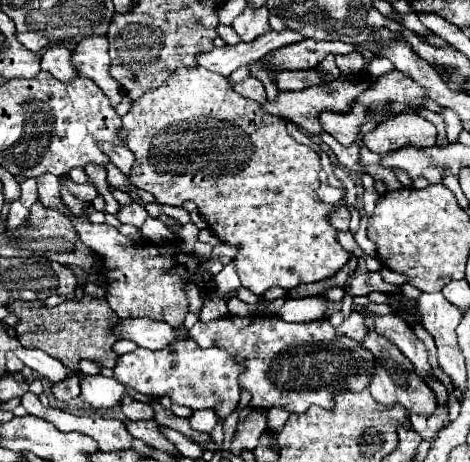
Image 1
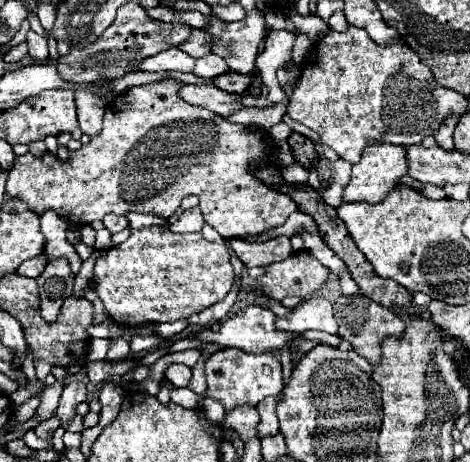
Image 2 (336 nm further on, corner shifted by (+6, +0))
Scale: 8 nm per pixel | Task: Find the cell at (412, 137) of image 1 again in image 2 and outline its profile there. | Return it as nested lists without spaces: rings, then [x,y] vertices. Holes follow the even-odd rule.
[[[372,141],[368,149],[364,149],[360,163],[352,165],[352,179],[350,185],[344,189],[344,201],[366,201],[366,203],[380,203],[408,173],[404,145],[380,145],[380,141]]]

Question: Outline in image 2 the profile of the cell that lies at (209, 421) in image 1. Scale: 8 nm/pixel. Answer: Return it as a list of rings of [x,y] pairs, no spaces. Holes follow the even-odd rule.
[[[172,363],[168,369],[166,369],[166,379],[176,385],[176,387],[188,387],[190,379],[192,379],[192,369],[188,365],[178,365],[178,363]]]

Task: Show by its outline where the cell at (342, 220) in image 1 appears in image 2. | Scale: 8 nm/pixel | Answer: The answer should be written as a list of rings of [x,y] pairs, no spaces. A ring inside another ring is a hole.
[[[240,237],[230,239],[230,247],[234,249],[236,257],[246,265],[246,267],[264,267],[274,261],[282,261],[292,253],[292,245],[288,237],[274,237],[268,241],[246,241]]]

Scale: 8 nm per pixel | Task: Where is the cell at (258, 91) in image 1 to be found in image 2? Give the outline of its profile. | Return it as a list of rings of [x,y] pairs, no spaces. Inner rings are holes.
[[[218,55],[202,57],[202,59],[196,61],[196,67],[194,67],[194,73],[200,75],[200,77],[218,77],[218,75],[222,75],[226,71],[228,71],[228,65]]]

